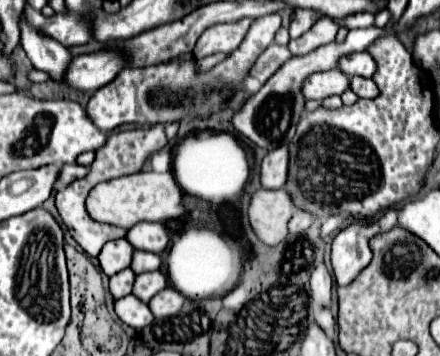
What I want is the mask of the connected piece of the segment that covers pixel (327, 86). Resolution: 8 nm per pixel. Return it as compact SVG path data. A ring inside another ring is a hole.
M338 68L326 70L326 72L316 72L304 80L302 94L306 100L322 102L326 96L332 96L332 94L340 96L344 90L348 90L348 82L350 82L350 78L346 74L342 74Z

